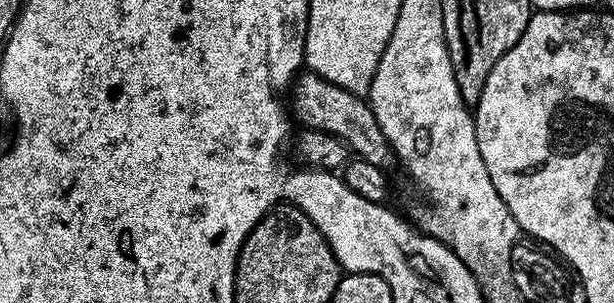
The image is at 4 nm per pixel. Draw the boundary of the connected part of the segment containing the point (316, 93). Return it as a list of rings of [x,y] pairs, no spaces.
[[[303,73],[293,84],[293,98],[289,107],[294,118],[303,122],[304,128],[324,131],[326,135],[336,135],[358,158],[369,161],[369,165],[384,169],[396,166],[397,160],[391,152],[391,146],[387,143],[385,133],[381,133],[381,125],[377,125],[377,117],[371,112],[371,104],[364,96],[349,93],[325,81],[320,75]]]

